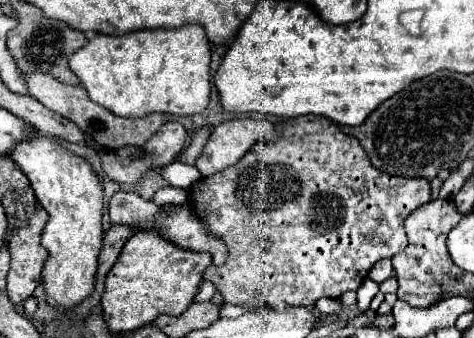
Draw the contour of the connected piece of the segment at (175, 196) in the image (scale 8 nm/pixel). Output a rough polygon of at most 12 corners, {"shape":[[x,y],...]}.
{"shape":[[175,186],[157,190],[157,204],[183,204],[187,190]]}

